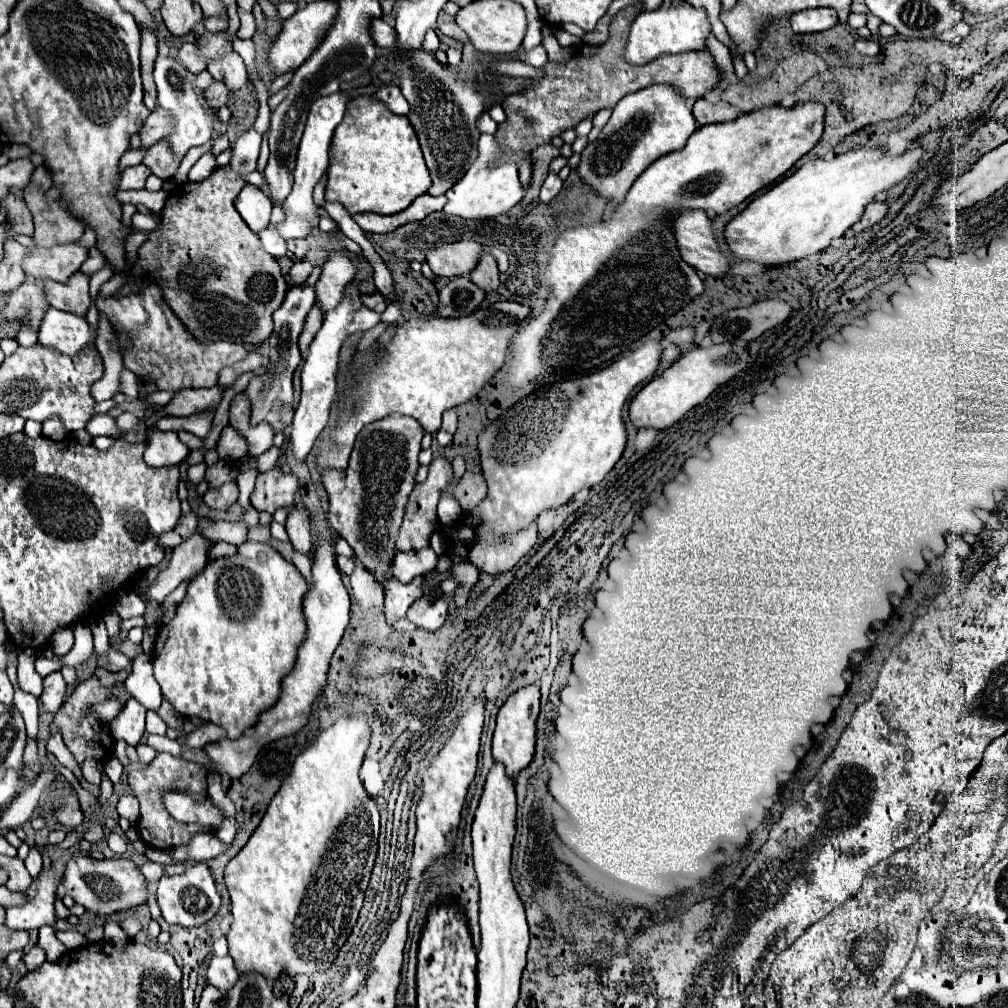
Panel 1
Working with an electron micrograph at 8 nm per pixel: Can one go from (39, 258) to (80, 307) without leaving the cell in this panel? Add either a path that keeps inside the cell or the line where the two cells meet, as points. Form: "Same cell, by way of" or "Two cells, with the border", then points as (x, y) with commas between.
Two cells, with the border (43, 282), (47, 280), (52, 280), (53, 282), (67, 283), (71, 279), (71, 276), (75, 275), (80, 270)

